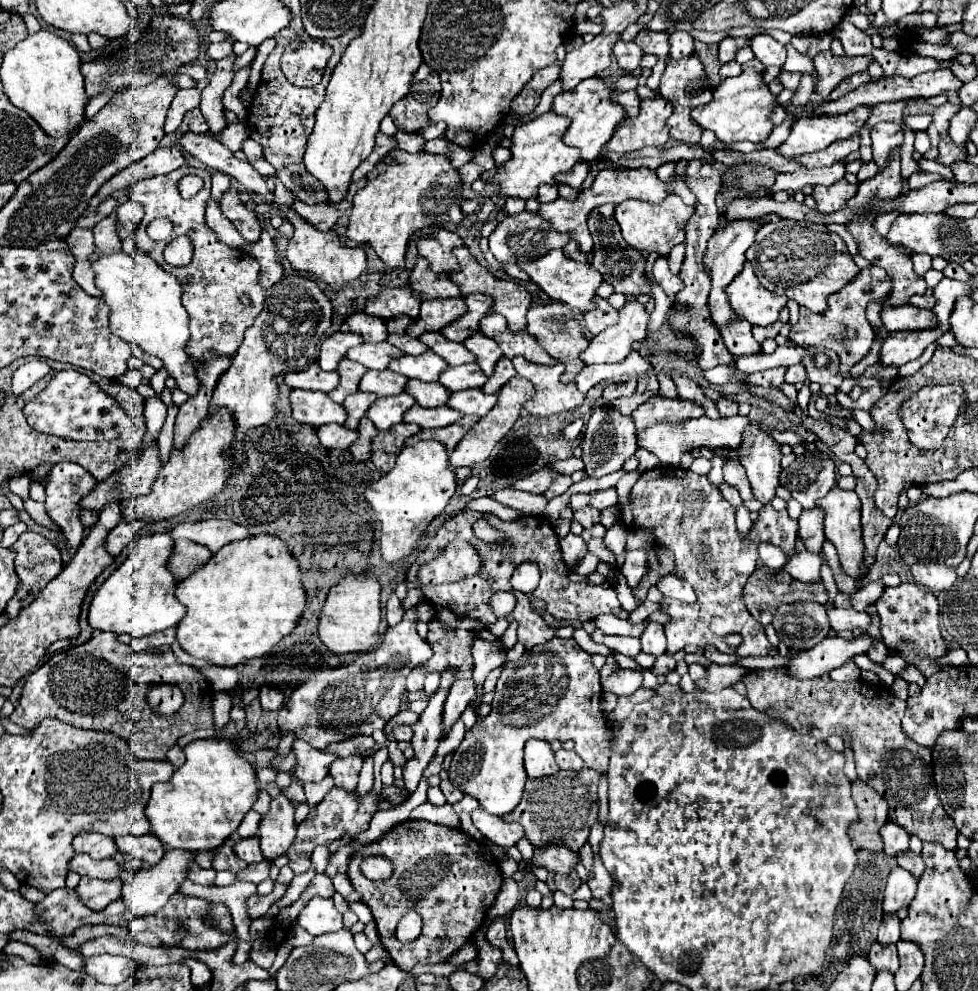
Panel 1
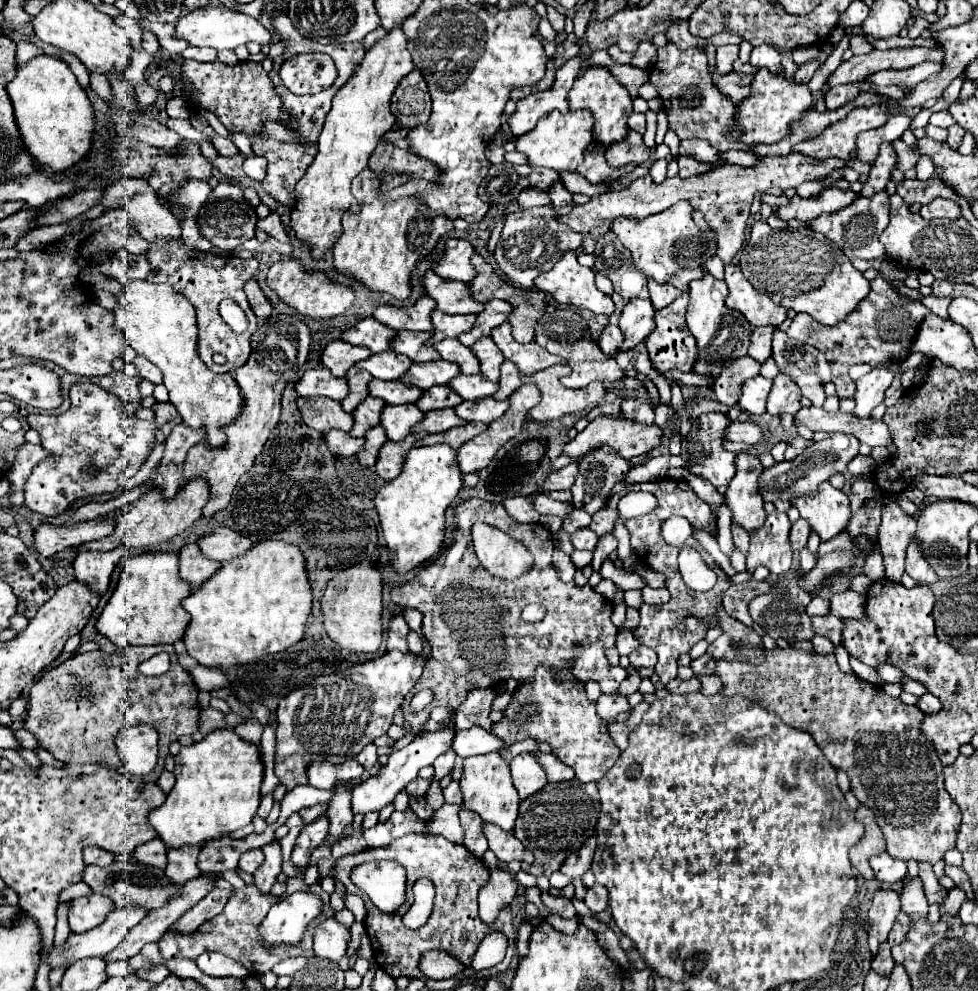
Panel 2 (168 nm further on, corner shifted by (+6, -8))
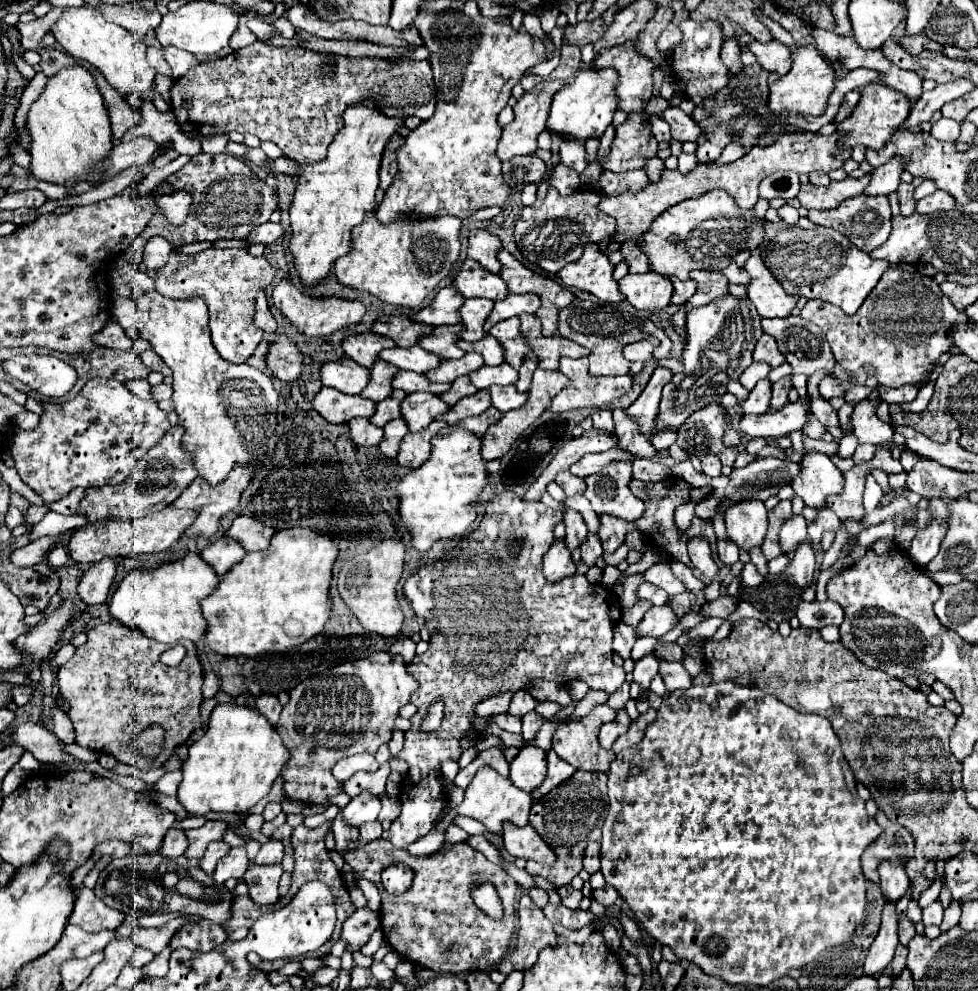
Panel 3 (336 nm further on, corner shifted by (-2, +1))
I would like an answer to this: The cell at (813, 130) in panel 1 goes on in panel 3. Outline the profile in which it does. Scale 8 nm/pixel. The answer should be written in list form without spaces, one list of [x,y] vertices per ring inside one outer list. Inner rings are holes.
[[[871,83],[863,89],[863,97],[859,99],[855,111],[837,125],[837,133],[843,133],[839,137],[839,145],[841,147],[855,147],[855,145],[863,145],[867,149],[881,149],[891,135],[895,133],[895,129],[907,119],[911,109],[911,101],[907,97],[903,97],[903,93],[881,85],[881,83]]]

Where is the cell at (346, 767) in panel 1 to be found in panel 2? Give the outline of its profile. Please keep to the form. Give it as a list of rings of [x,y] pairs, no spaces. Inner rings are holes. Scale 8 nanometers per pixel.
[[[347,784],[335,788],[335,798],[329,802],[327,818],[329,818],[329,836],[335,842],[343,840],[345,826],[353,822],[353,814],[351,814],[351,790],[347,790]]]

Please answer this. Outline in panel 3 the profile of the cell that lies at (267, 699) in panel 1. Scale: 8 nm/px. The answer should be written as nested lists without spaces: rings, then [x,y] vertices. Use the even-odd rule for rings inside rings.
[[[261,695],[259,699],[257,699],[257,709],[261,711],[261,715],[269,721],[269,723],[277,723],[279,721],[279,715],[281,715],[281,703],[277,701],[277,697],[275,695]]]

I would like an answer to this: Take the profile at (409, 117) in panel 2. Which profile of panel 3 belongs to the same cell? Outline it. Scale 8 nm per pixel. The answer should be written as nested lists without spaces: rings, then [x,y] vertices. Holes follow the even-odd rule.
[[[255,41],[249,47],[237,49],[229,53],[227,57],[215,57],[205,63],[199,63],[191,71],[187,71],[183,77],[177,79],[177,83],[171,89],[171,109],[177,117],[177,123],[183,133],[193,137],[209,137],[229,131],[239,133],[253,133],[261,141],[273,141],[281,147],[283,155],[297,161],[299,165],[309,165],[315,161],[321,161],[327,153],[329,143],[337,135],[337,131],[343,127],[343,111],[359,103],[367,91],[373,93],[375,103],[381,111],[385,111],[389,117],[419,117],[421,121],[429,119],[435,111],[435,83],[431,75],[429,61],[405,61],[399,65],[399,73],[389,71],[383,75],[383,59],[377,57],[339,57],[331,55],[337,61],[335,75],[327,77],[321,73],[321,61],[327,59],[323,53],[311,53],[301,47],[271,47],[261,41]]]

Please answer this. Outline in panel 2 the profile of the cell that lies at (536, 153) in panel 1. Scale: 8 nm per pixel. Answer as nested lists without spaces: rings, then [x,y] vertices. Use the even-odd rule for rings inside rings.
[[[553,110],[551,114],[541,118],[535,130],[519,136],[515,146],[519,152],[523,152],[529,158],[531,166],[545,166],[555,170],[561,168],[561,170],[575,172],[575,168],[583,162],[583,154],[591,144],[593,124],[595,124],[595,118],[589,110],[571,110],[567,114],[559,114],[559,110]]]

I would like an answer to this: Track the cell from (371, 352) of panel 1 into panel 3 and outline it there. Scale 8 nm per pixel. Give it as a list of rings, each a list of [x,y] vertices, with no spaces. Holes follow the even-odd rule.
[[[419,345],[413,347],[391,347],[391,349],[383,349],[383,353],[379,353],[379,359],[395,365],[397,369],[405,369],[405,371],[417,371],[417,373],[425,373],[429,369],[435,369],[439,365],[439,357],[421,349]]]

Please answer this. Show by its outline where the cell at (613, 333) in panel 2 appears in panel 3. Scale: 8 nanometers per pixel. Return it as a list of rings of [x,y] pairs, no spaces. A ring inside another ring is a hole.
[[[647,337],[641,341],[635,341],[631,345],[623,347],[623,357],[629,361],[647,361],[651,359],[651,351],[657,347],[657,339],[655,337]]]

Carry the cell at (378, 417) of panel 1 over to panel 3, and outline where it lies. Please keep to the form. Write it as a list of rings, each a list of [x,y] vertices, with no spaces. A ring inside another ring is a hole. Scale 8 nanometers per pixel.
[[[409,393],[403,399],[401,415],[407,421],[407,427],[411,433],[417,433],[425,429],[437,415],[443,415],[449,411],[449,405],[445,405],[437,395],[433,393]]]

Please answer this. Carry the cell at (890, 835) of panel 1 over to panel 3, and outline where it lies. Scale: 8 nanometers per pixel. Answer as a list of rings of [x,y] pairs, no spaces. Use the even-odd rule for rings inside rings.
[[[883,861],[883,865],[879,865],[879,875],[883,897],[889,903],[897,903],[909,889],[905,865],[889,865],[889,861]]]

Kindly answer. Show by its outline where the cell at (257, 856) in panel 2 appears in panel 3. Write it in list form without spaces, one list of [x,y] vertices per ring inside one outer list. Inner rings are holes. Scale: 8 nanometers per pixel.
[[[271,839],[271,841],[267,841],[267,843],[263,843],[263,845],[261,845],[261,849],[259,849],[257,857],[255,857],[255,863],[257,863],[257,865],[281,863],[283,855],[285,855],[285,847],[283,847],[283,843],[281,843],[281,841]]]

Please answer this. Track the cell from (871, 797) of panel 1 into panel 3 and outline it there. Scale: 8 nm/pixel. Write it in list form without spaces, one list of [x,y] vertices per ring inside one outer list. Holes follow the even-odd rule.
[[[877,811],[875,821],[883,827],[883,833],[881,833],[881,837],[877,841],[873,841],[865,849],[865,853],[861,857],[863,875],[867,879],[871,879],[871,881],[879,881],[877,865],[883,859],[905,861],[907,857],[911,857],[911,851],[913,851],[913,837],[911,837],[911,833],[905,827],[887,821],[883,811]]]

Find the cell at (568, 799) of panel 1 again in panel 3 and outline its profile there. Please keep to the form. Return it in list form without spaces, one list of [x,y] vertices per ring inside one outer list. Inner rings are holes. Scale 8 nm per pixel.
[[[575,771],[573,777],[559,785],[559,795],[551,791],[549,795],[535,799],[529,815],[529,825],[543,837],[543,841],[547,841],[547,845],[551,845],[553,851],[557,851],[557,861],[547,867],[538,863],[538,873],[530,875],[541,875],[543,870],[543,877],[549,879],[555,887],[569,885],[571,879],[583,869],[581,857],[585,847],[591,841],[601,839],[601,827],[607,817],[607,801],[607,775],[589,771]]]

